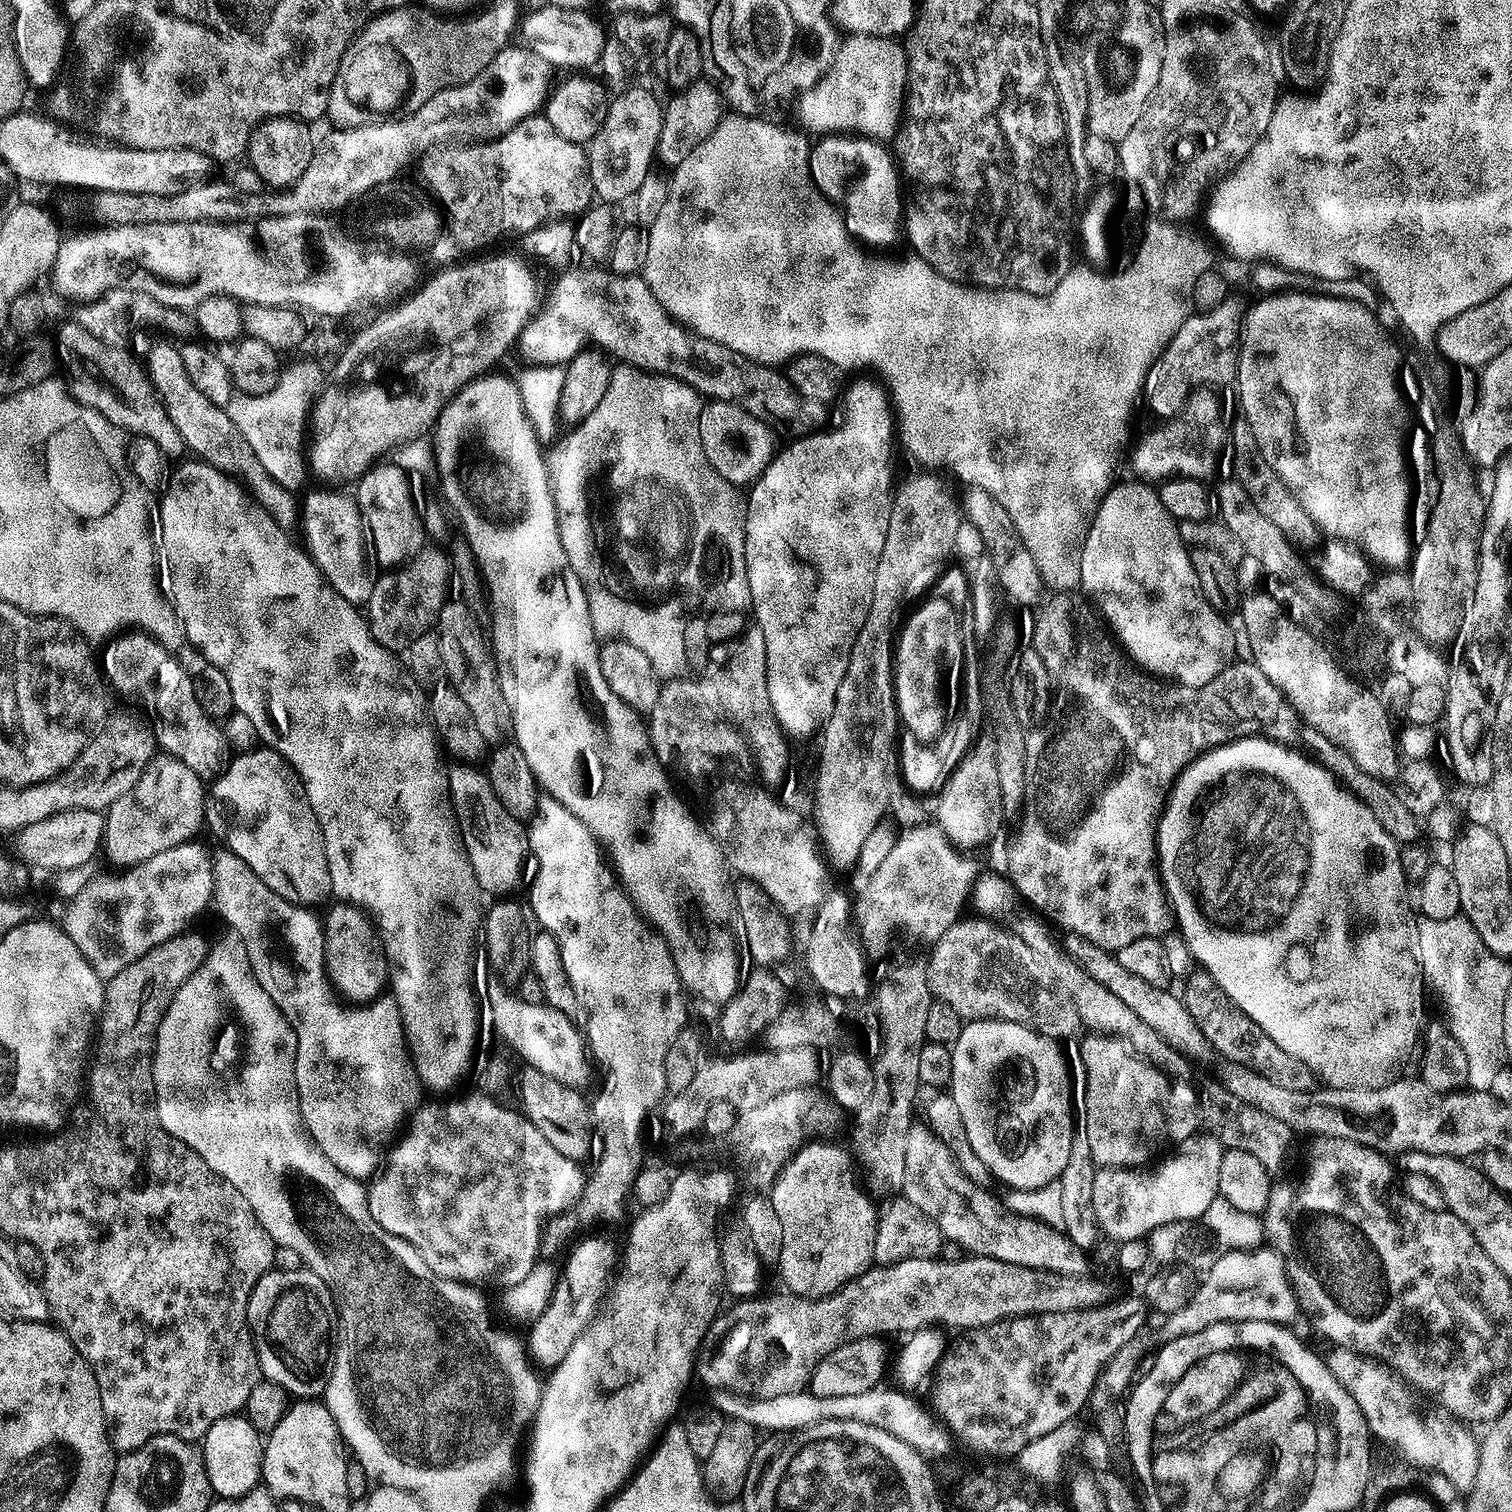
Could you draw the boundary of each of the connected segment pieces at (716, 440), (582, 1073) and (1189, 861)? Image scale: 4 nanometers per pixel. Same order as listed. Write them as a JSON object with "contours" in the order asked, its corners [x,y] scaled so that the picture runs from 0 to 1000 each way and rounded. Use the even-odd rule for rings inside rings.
{"contours":[[[[472,265],[464,269],[462,287],[464,290],[464,298],[470,308],[472,308],[472,311],[475,311],[475,313],[480,316],[480,319],[487,321],[499,320],[515,298],[515,293],[511,289],[513,288],[511,284],[499,276],[499,274],[496,274],[491,269],[477,265]]],[[[333,655],[331,659],[327,659],[323,664],[323,672],[325,674],[326,681],[337,690],[333,690],[342,699],[344,698],[347,700],[346,703],[349,706],[358,708],[358,710],[362,710],[362,712],[366,713],[374,718],[383,720],[384,716],[389,712],[389,704],[390,704],[390,702],[388,699],[388,690],[385,687],[384,682],[382,678],[381,680],[378,678],[379,673],[375,669],[366,668],[358,663],[356,663],[357,664],[349,664],[347,661],[341,661],[336,656],[338,655]]],[[[825,487],[823,489],[817,489],[815,492],[810,492],[808,495],[801,495],[800,497],[788,503],[783,509],[778,518],[775,519],[772,530],[770,532],[770,536],[767,538],[767,543],[765,546],[765,567],[766,569],[766,580],[771,595],[774,599],[774,605],[776,606],[776,611],[779,614],[779,618],[783,622],[786,626],[788,634],[794,638],[799,642],[799,646],[802,648],[804,653],[806,654],[810,661],[821,669],[822,672],[825,672],[833,680],[844,689],[851,697],[861,702],[866,708],[868,708],[868,712],[873,712],[876,718],[880,720],[913,720],[918,716],[921,709],[931,698],[934,696],[934,692],[937,692],[938,688],[940,685],[940,678],[942,677],[942,673],[942,651],[943,653],[943,646],[939,640],[937,630],[935,629],[935,619],[933,616],[931,617],[931,608],[929,606],[929,585],[930,580],[927,575],[926,569],[927,559],[924,558],[923,555],[911,544],[911,541],[902,532],[895,524],[892,523],[878,508],[876,508],[870,502],[866,501],[862,497],[856,497],[856,494],[851,492],[845,492],[843,489],[837,489],[835,487]]]]}

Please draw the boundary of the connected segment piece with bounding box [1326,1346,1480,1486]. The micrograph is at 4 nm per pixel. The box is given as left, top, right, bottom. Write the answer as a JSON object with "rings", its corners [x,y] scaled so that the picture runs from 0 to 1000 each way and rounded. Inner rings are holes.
{"rings":[[[886,890],[877,897],[878,905],[882,912],[892,922],[892,927],[899,933],[899,938],[905,948],[927,963],[929,969],[935,972],[942,971],[944,975],[952,975],[964,983],[977,981],[979,970],[979,956],[977,950],[970,947],[968,941],[960,938],[941,937],[937,929],[935,919],[929,915],[917,902],[907,897]]]}

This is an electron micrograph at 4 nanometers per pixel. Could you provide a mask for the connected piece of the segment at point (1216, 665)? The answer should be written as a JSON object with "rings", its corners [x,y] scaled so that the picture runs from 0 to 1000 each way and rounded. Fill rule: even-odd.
{"rings":[[[739,319],[733,323],[726,336],[716,364],[714,389],[731,411],[740,428],[757,445],[784,455],[794,455],[817,435],[817,421],[810,411],[812,409],[798,398],[795,388],[792,388],[792,380],[790,380],[786,360],[780,354],[780,346],[769,335],[767,325],[761,319],[751,319],[754,320]]]}

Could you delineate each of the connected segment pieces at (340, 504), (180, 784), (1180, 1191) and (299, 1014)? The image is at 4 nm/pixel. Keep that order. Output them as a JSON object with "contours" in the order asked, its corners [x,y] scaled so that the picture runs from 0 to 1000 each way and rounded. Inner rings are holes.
{"contours":[[[[206,325],[198,334],[197,347],[199,350],[201,349],[200,362],[212,375],[218,388],[226,393],[229,398],[243,400],[247,384],[243,382],[243,376],[241,374],[242,347],[238,343],[238,335],[235,330],[225,325]]],[[[104,499],[101,501],[101,503],[97,507],[97,509],[94,512],[94,515],[91,515],[91,517],[90,518],[89,522],[89,527],[90,526],[90,529],[87,529],[88,528],[83,528],[81,529],[79,529],[78,530],[75,530],[71,535],[70,535],[70,539],[69,540],[69,554],[67,556],[67,566],[69,566],[70,568],[72,569],[73,571],[75,571],[75,575],[77,575],[85,575],[87,574],[89,574],[91,573],[97,572],[98,569],[99,567],[102,567],[102,565],[107,565],[107,562],[112,562],[115,560],[118,560],[118,558],[124,558],[125,557],[129,556],[130,555],[130,553],[134,548],[136,547],[135,544],[135,528],[136,526],[136,519],[136,517],[132,515],[131,512],[128,512],[128,509],[126,509],[126,507],[123,507],[123,504],[120,504],[118,501],[115,501],[114,500],[110,499]]],[[[796,750],[789,751],[788,753],[784,754],[780,757],[779,761],[776,761],[775,765],[773,767],[770,767],[765,771],[763,775],[757,775],[759,774],[755,774],[754,772],[725,772],[724,776],[723,783],[723,800],[725,802],[725,809],[727,810],[727,814],[733,817],[734,819],[738,820],[737,821],[743,821],[745,820],[753,820],[759,818],[759,815],[763,815],[766,811],[771,811],[772,810],[776,810],[776,808],[782,808],[782,807],[791,807],[795,802],[796,802],[801,796],[805,796],[807,791],[807,785],[806,784],[806,776],[808,774],[808,766],[810,763],[810,759],[804,753],[804,751],[799,750],[799,751],[795,751]]],[[[150,560],[146,560],[145,562],[146,563],[144,563],[141,567],[141,577],[143,579],[141,590],[142,601],[143,601],[144,604],[156,616],[157,620],[155,619],[155,621],[158,622],[165,634],[168,647],[171,647],[173,655],[176,655],[176,657],[179,657],[181,665],[184,665],[184,668],[188,671],[189,676],[193,679],[193,683],[196,685],[194,710],[196,711],[196,720],[198,727],[198,739],[201,741],[201,747],[206,751],[207,755],[213,761],[213,763],[216,766],[218,766],[218,769],[221,769],[221,771],[224,771],[224,774],[226,774],[229,778],[233,778],[239,782],[243,781],[252,772],[253,763],[260,756],[261,752],[265,748],[266,744],[279,729],[278,712],[275,710],[275,702],[271,695],[270,686],[266,676],[266,671],[262,664],[262,660],[259,657],[254,657],[243,664],[235,665],[232,663],[226,663],[222,654],[218,652],[217,643],[214,640],[214,612],[212,606],[208,606],[206,604],[208,603],[206,600],[193,598],[189,594],[181,591],[181,589],[179,589],[179,586],[176,586],[176,583],[173,583],[173,581],[171,581],[171,578],[168,578],[165,575],[165,573],[163,573]]]]}

